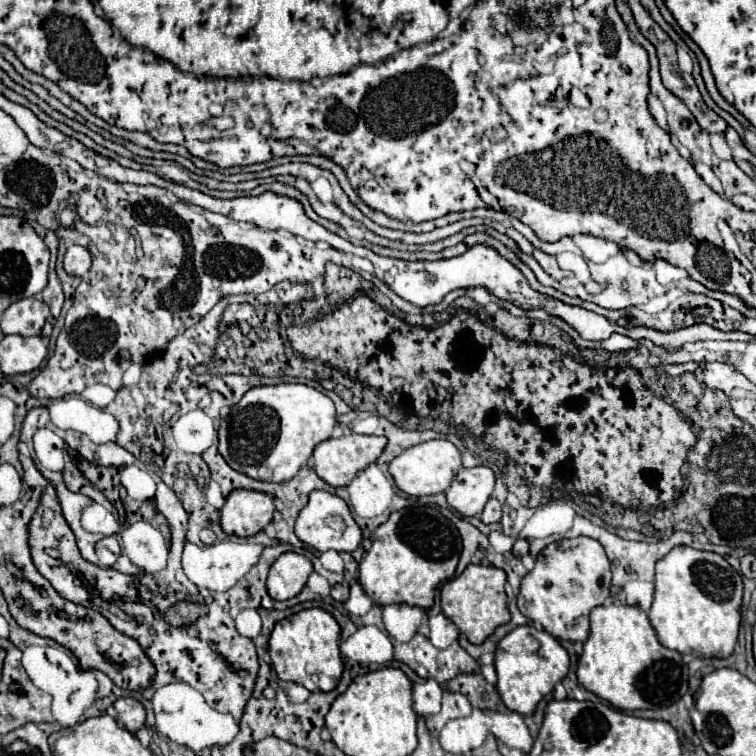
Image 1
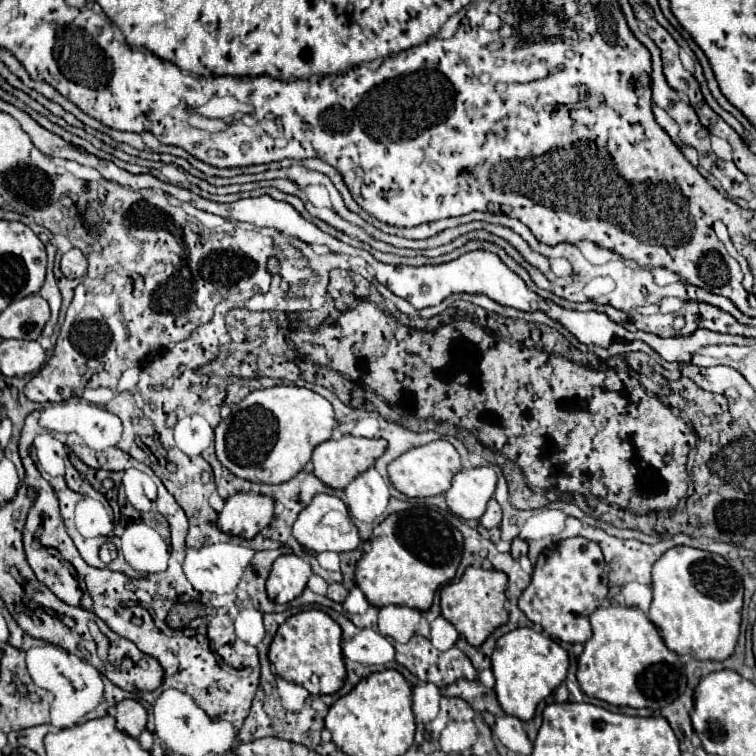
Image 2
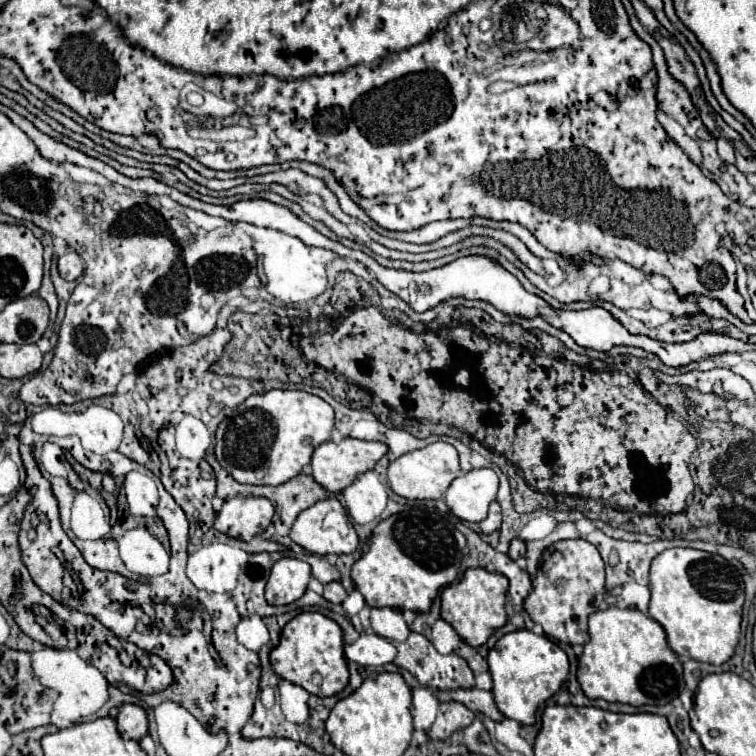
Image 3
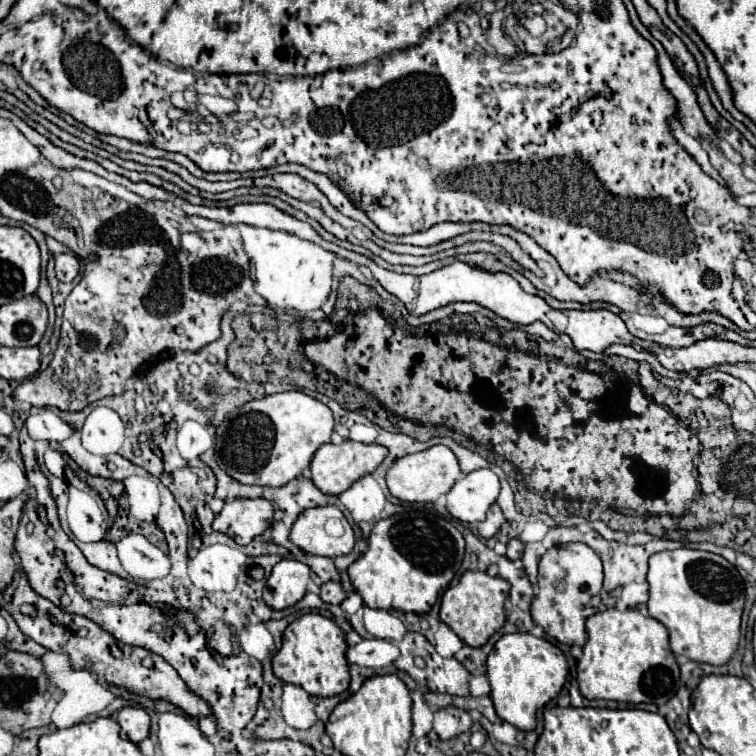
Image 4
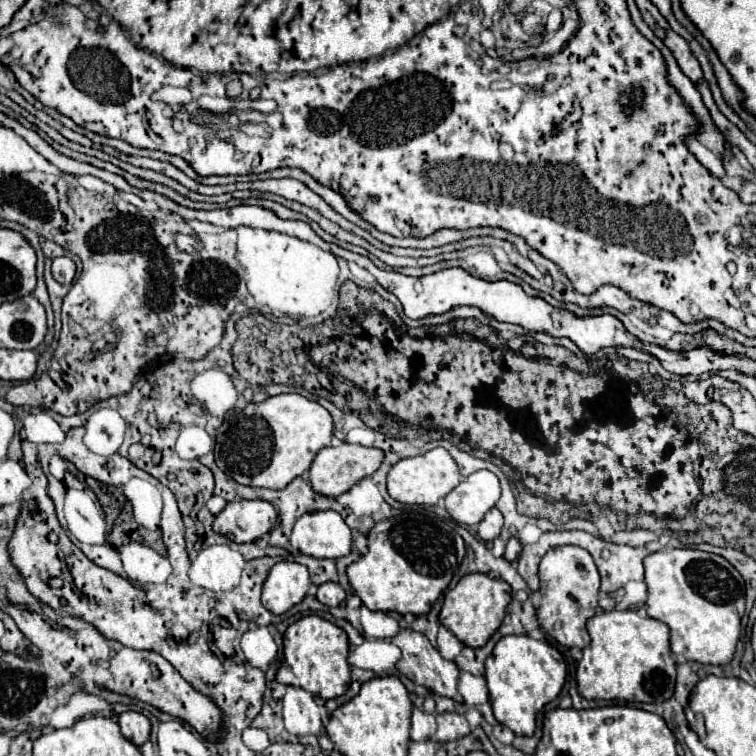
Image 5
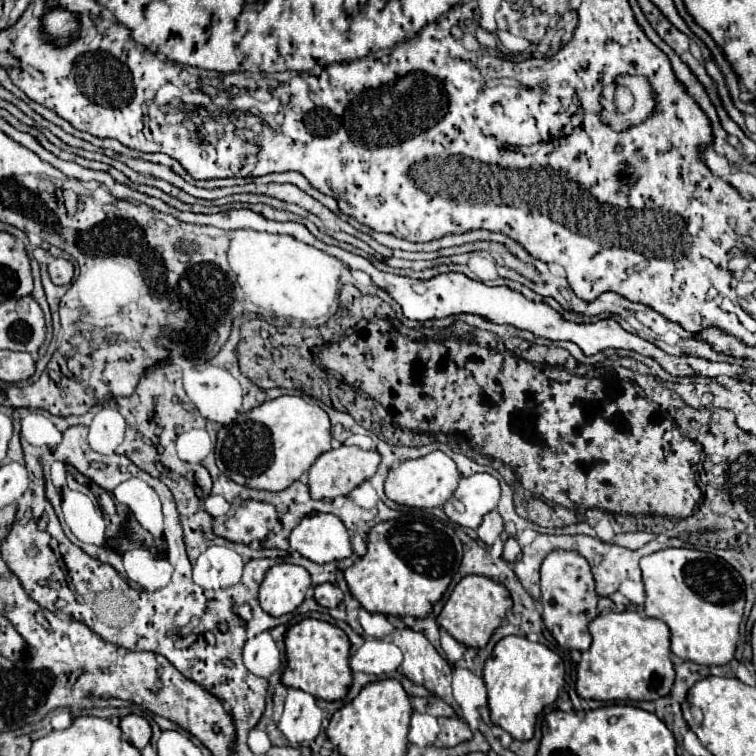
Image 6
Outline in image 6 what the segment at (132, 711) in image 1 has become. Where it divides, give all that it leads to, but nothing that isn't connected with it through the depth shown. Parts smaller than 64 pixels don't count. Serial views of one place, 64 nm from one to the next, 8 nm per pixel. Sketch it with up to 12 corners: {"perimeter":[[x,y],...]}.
{"perimeter":[[138,714],[120,720],[122,738],[140,750],[150,742],[150,724]]}

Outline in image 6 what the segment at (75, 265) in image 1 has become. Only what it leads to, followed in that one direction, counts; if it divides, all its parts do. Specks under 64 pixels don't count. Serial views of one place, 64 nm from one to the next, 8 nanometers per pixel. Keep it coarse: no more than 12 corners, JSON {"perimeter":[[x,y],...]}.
{"perimeter":[[66,258],[50,262],[54,284],[70,284],[74,266]]}

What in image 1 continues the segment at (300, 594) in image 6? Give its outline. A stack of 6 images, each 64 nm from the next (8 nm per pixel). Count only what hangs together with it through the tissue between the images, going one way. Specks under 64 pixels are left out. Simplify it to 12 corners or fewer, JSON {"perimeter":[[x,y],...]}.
{"perimeter":[[284,552],[270,568],[268,594],[294,598],[314,572],[312,562]]}

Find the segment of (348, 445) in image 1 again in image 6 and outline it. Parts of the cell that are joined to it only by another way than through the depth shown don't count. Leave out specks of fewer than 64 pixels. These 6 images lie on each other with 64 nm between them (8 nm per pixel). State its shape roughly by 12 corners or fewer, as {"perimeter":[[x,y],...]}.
{"perimeter":[[342,444],[316,458],[316,500],[348,496],[376,474],[380,454]]}

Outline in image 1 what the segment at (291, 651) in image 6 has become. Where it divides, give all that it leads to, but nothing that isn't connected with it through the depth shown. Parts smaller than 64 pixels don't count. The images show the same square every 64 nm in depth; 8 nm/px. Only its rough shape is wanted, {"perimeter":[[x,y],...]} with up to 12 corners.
{"perimeter":[[322,608],[280,620],[276,676],[310,692],[342,676],[340,626]]}

